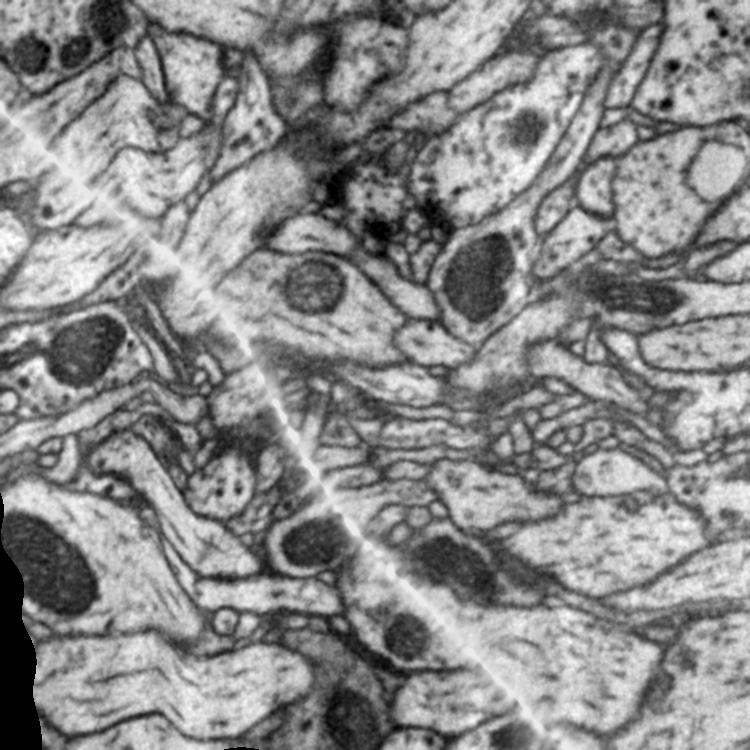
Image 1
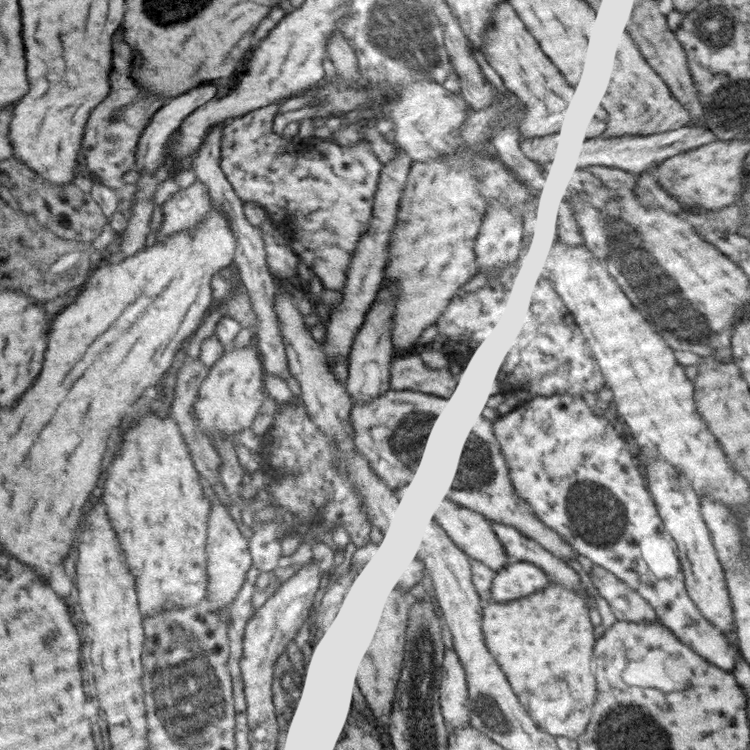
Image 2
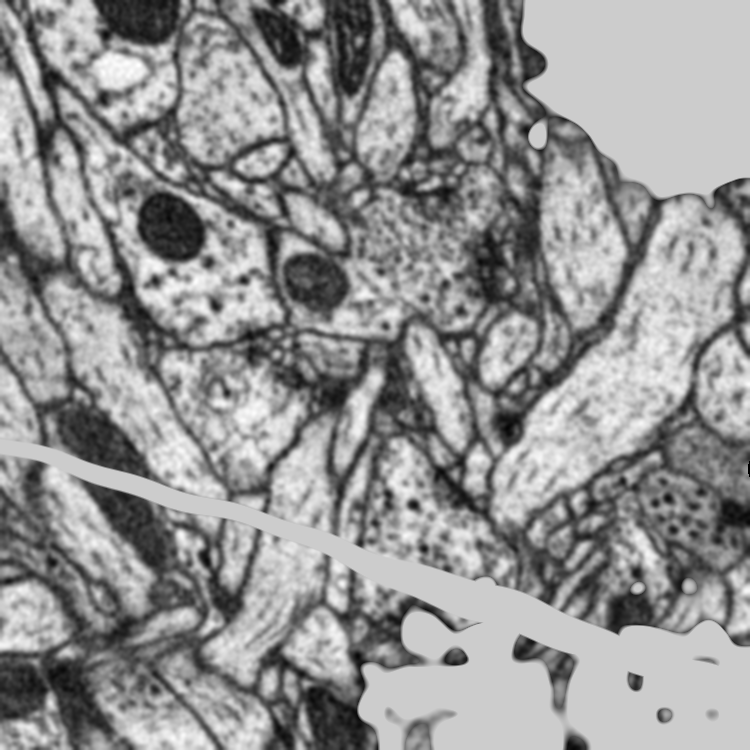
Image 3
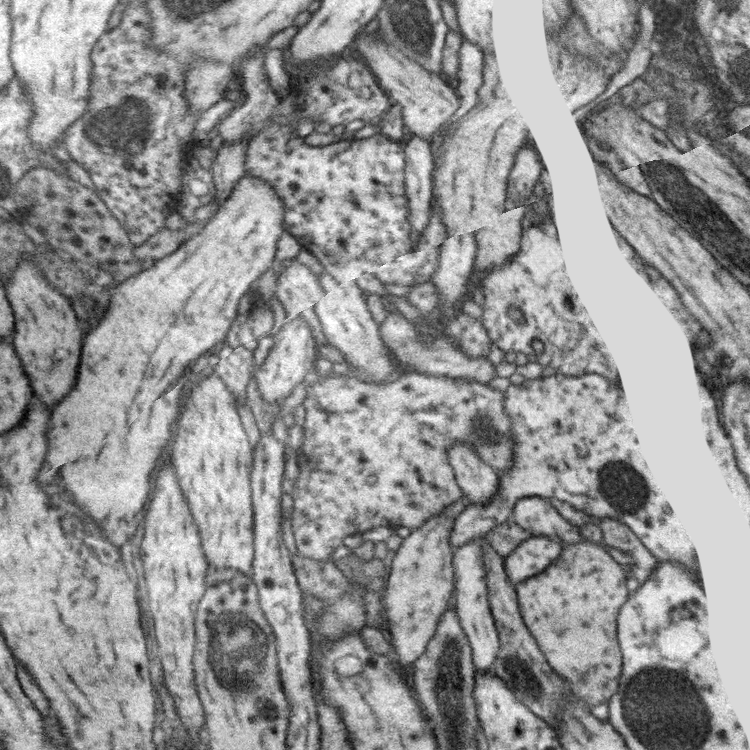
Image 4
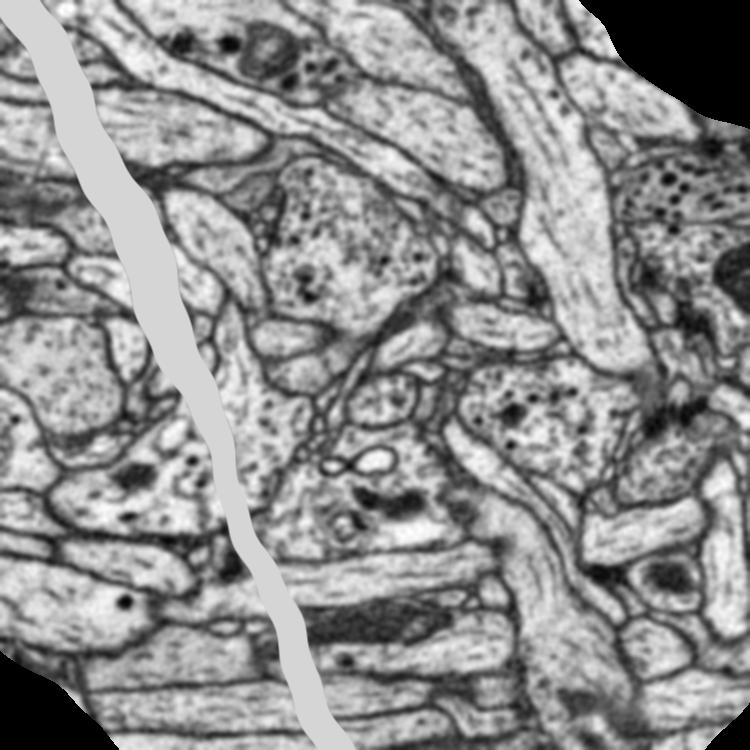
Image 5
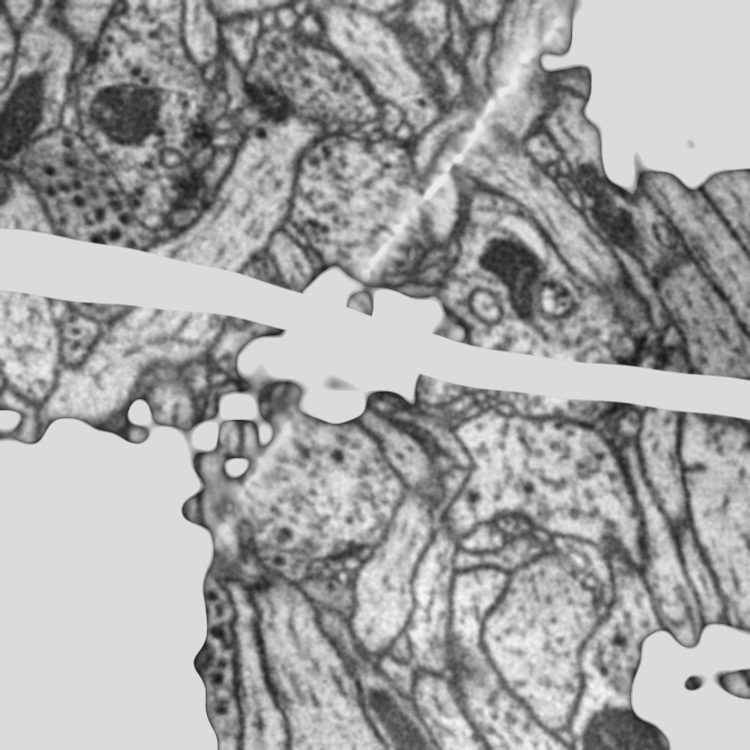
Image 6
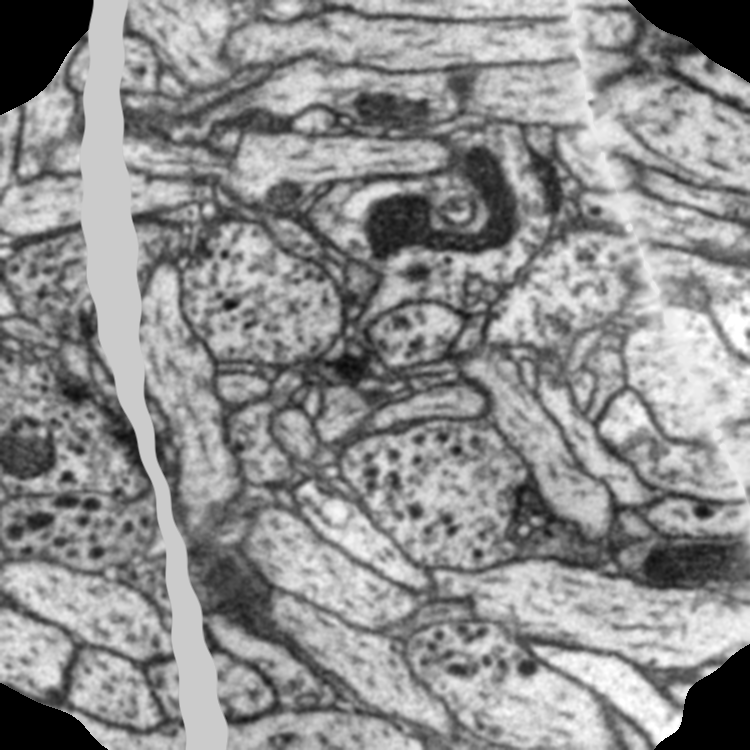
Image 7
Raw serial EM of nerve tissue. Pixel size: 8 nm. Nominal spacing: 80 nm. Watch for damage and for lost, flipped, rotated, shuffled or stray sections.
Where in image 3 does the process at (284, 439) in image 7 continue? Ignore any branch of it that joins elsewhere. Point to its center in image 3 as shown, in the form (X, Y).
(500, 354)

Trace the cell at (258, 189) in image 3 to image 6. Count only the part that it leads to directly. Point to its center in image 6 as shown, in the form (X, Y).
(488, 538)

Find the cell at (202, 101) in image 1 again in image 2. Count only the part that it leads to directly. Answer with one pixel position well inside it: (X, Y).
(713, 176)

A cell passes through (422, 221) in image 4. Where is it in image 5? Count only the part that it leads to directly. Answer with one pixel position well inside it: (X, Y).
(565, 506)

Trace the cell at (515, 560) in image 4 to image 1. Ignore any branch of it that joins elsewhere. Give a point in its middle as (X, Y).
(594, 194)

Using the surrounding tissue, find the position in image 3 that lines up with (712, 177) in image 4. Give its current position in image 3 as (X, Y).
(106, 553)

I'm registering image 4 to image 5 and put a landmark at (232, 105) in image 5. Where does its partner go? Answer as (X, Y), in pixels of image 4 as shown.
(295, 637)

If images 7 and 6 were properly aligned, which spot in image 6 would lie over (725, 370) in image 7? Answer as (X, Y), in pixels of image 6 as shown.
(565, 665)

